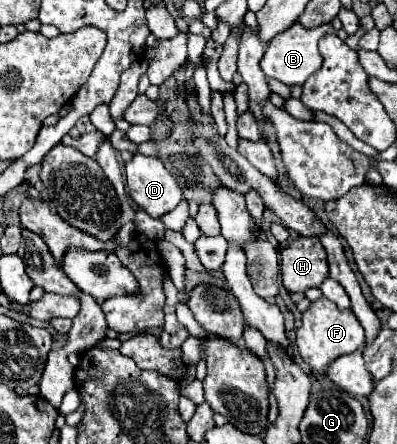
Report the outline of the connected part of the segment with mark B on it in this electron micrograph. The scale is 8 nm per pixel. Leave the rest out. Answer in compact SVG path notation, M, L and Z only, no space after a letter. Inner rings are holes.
M294 24L292 28L288 28L286 32L278 34L272 38L272 42L268 44L266 48L266 54L260 62L262 70L266 76L270 78L276 78L288 86L294 86L294 84L304 84L306 78L310 78L310 74L314 74L320 66L322 66L322 56L318 52L318 40L326 34L326 32L332 32L330 26L318 26L318 28L304 28L302 24Z

